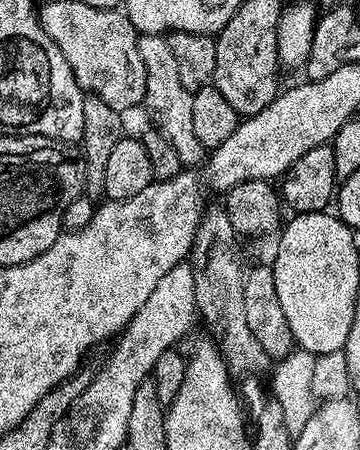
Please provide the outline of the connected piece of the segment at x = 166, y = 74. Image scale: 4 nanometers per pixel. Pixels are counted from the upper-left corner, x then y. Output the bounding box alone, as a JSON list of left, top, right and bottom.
[138,33,207,169]

